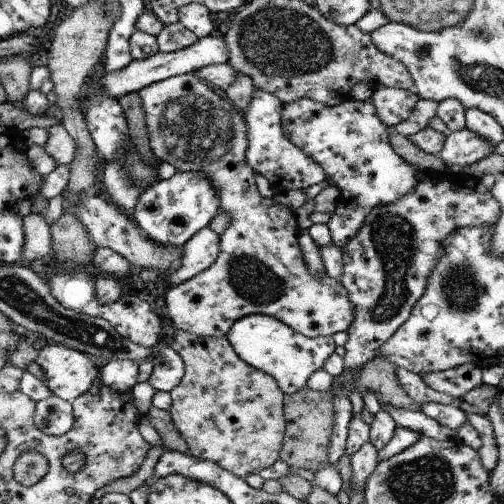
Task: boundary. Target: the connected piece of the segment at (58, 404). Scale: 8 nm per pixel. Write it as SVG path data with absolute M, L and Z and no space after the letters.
M55 395L38 401L34 412L34 426L48 436L62 436L74 424L73 406Z

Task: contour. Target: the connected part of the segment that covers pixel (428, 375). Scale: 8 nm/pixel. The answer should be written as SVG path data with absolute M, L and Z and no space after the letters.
M462 364L446 371L426 372L420 374L429 388L452 396L462 398L476 386L482 386L482 369L474 364Z

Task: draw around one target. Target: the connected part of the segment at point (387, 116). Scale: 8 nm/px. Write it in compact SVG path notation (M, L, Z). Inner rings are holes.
M378 87L372 94L376 116L387 127L395 127L410 118L419 97L413 90Z

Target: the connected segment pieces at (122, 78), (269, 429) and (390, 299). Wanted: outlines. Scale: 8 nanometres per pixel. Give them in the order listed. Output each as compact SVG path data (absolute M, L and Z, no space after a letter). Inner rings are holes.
M209 35L200 37L198 42L194 42L188 48L182 48L182 50L168 53L158 52L154 56L143 60L133 59L123 70L104 74L102 80L100 80L100 84L104 86L104 90L108 92L108 96L119 99L122 96L126 96L126 94L138 92L138 90L142 90L142 88L146 88L146 86L154 84L154 82L167 80L170 77L175 78L187 73L194 73L196 70L204 68L204 66L227 63L228 56L230 54L228 54L224 36L215 37Z
M179 330L172 338L171 348L180 354L185 372L180 384L169 393L172 400L169 412L175 428L188 446L189 455L214 462L242 479L275 464L285 436L284 395L276 380L243 362L226 337L195 336Z
M416 172L416 188L392 204L382 204L370 210L364 226L343 247L342 278L352 302L353 322L348 328L346 354L341 360L344 371L334 387L332 436L328 446L328 461L336 468L345 454L348 426L355 417L352 403L344 388L354 382L360 368L375 358L375 353L392 334L408 320L414 304L426 291L426 280L444 253L444 238L464 226L495 226L502 210L490 190L478 178L462 172L433 174Z

